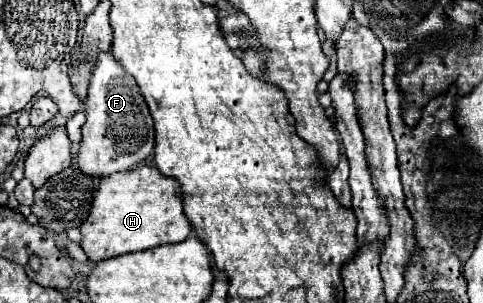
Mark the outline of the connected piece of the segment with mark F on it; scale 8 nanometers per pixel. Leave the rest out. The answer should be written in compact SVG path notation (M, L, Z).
M109 52L97 58L97 68L85 100L87 120L81 126L81 142L77 152L79 170L93 178L105 178L115 172L131 170L141 164L155 148L155 128L149 108L139 92L133 76L123 72Z

